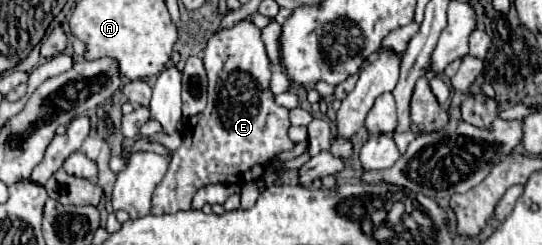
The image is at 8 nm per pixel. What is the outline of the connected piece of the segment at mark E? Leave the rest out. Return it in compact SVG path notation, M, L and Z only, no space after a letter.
M243 19L231 29L217 31L211 41L207 43L205 57L203 57L207 77L209 77L209 101L207 107L185 121L183 129L183 143L173 153L169 169L163 177L163 181L157 185L153 193L153 207L151 215L165 215L165 213L177 213L191 209L193 195L203 187L211 183L233 183L241 185L249 181L261 179L267 165L283 151L291 151L295 143L287 137L289 129L289 111L285 107L279 107L273 101L273 93L269 91L269 59L265 45L261 41L261 31L249 21Z

